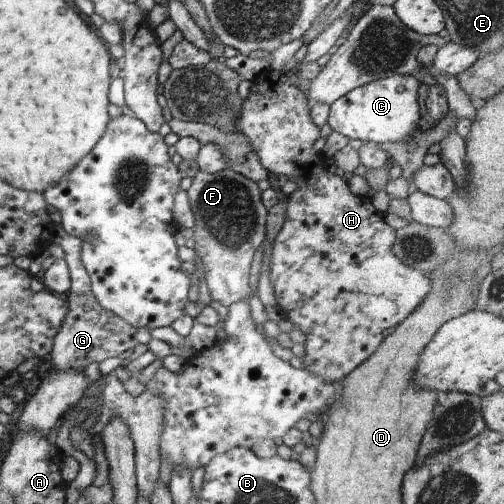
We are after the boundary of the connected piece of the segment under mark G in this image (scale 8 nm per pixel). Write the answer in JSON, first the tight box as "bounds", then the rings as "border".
{"bounds":[50,292,137,370],"border":[[[70,292],[67,303],[66,318],[53,338],[53,349],[50,354],[56,370],[64,368],[85,370],[92,362],[100,363],[136,346],[137,341],[134,339],[136,328],[110,310],[102,309],[92,292],[86,294]]]}

